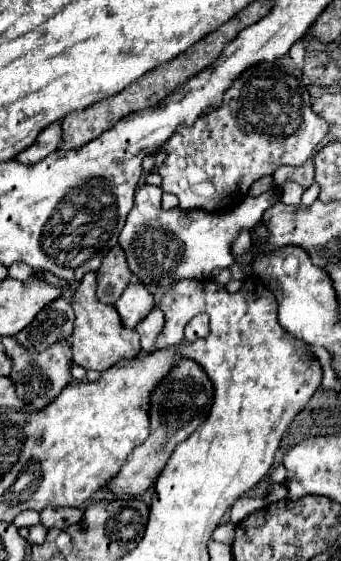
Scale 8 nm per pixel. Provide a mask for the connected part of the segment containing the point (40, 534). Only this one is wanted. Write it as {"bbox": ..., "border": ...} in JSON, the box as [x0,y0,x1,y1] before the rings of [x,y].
{"bbox":[19,524,47,544],"border":[[[37,524],[37,526],[31,526],[31,528],[19,528],[19,534],[25,536],[25,540],[29,540],[29,544],[37,544],[37,542],[45,540],[47,530],[41,524]]]}

